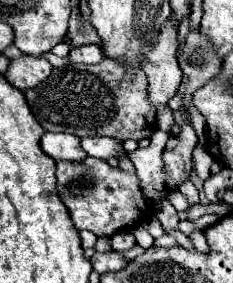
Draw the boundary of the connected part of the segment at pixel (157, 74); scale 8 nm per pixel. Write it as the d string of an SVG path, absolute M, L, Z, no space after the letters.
M166 21L160 33L160 41L146 55L148 61L142 65L148 77L148 101L152 107L156 107L156 111L168 105L182 81L182 71L176 61L176 33L178 27L172 25L172 21Z

